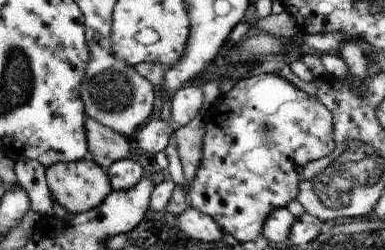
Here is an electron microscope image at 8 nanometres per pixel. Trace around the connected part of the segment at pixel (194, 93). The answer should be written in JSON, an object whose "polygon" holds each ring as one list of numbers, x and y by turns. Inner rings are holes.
{"polygon":[[183,87,179,89,171,100,170,119,176,127,187,126,197,115,203,114,205,95,202,87]]}

